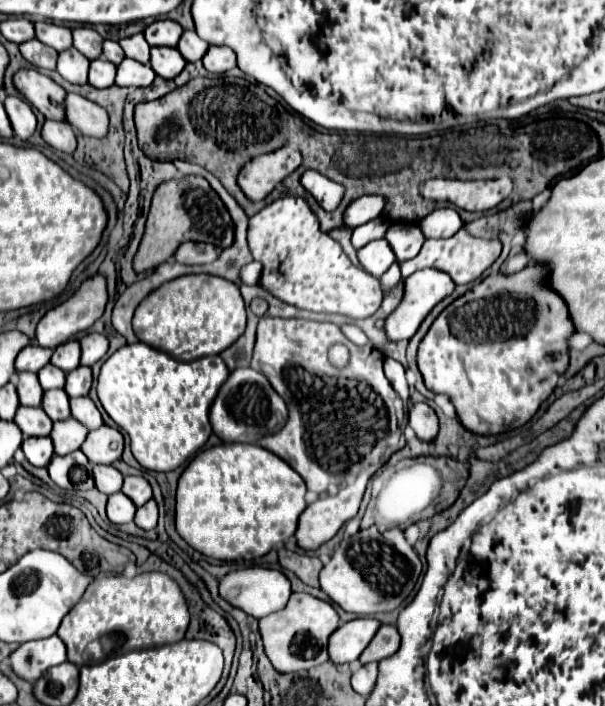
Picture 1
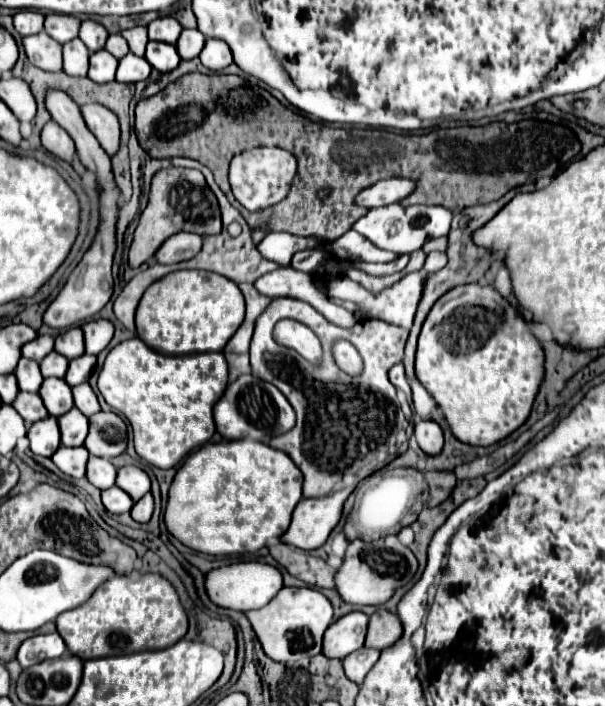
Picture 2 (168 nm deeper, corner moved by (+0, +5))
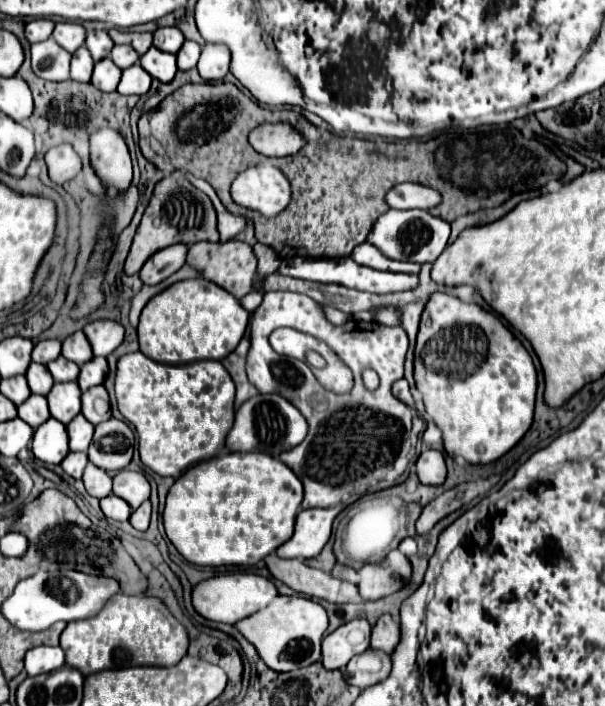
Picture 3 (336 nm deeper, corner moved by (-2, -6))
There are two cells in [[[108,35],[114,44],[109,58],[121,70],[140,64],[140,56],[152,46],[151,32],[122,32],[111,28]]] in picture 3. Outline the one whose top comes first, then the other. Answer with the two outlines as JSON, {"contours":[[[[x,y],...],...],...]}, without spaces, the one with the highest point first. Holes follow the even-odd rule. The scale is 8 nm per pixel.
{"contours":[[[[109,29],[108,35],[113,44],[130,45],[137,54],[142,56],[152,46],[151,32],[122,32],[122,30]]],[[[114,44],[109,58],[112,59],[115,66],[121,68],[121,70],[132,67],[135,64],[140,64],[140,55],[137,54],[130,45],[126,44]]]]}

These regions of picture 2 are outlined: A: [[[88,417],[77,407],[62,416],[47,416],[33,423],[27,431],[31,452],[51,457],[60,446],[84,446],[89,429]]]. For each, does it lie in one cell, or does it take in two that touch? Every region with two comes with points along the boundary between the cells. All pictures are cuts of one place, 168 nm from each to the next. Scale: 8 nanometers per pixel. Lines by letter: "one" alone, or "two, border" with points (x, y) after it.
A: two, border (58, 417), (57, 423), (62, 444)

